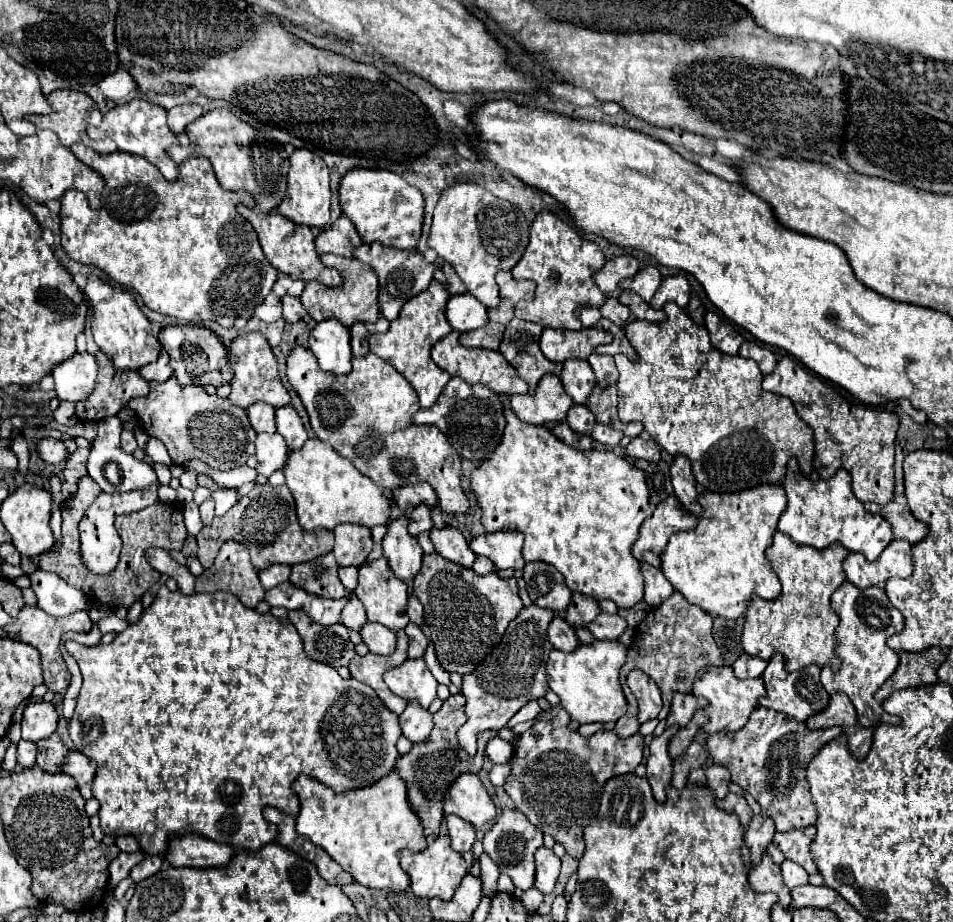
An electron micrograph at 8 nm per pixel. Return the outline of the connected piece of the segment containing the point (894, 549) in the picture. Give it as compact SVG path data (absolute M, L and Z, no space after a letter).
M895 539L887 545L877 561L865 561L865 557L861 557L859 553L849 553L843 569L847 573L847 581L859 589L885 583L891 577L905 579L913 573L911 545L909 541Z

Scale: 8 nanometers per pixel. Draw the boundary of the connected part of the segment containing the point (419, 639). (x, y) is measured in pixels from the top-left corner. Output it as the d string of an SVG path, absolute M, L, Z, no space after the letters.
M409 623L409 625L405 627L405 633L407 633L407 637L409 637L409 657L411 657L411 659L423 657L425 647L427 647L427 637L425 637L425 633L423 633L417 625L413 625L413 623Z

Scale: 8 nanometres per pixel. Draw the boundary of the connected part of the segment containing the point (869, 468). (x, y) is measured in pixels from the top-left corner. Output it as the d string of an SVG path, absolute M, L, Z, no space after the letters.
M783 357L773 373L763 379L763 389L789 397L797 409L797 415L813 429L813 465L819 471L821 479L831 479L837 469L843 467L849 471L853 493L861 503L871 501L877 505L885 505L893 499L893 455L895 433L899 427L899 417L895 413L877 411L843 399L841 395L833 393L819 375L789 357Z

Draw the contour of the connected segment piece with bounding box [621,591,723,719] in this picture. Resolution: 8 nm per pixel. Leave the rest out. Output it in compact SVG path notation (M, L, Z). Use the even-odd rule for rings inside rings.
M673 593L663 605L649 611L649 615L641 621L637 629L637 637L633 645L627 651L627 661L621 667L621 681L625 683L625 677L631 669L645 671L661 689L663 695L663 709L659 713L659 719L665 719L671 707L671 695L675 691L679 693L691 693L691 685L695 681L695 675L703 667L721 667L723 657L717 649L713 635L711 635L713 619L703 609L697 609L697 605L689 605L681 593Z

